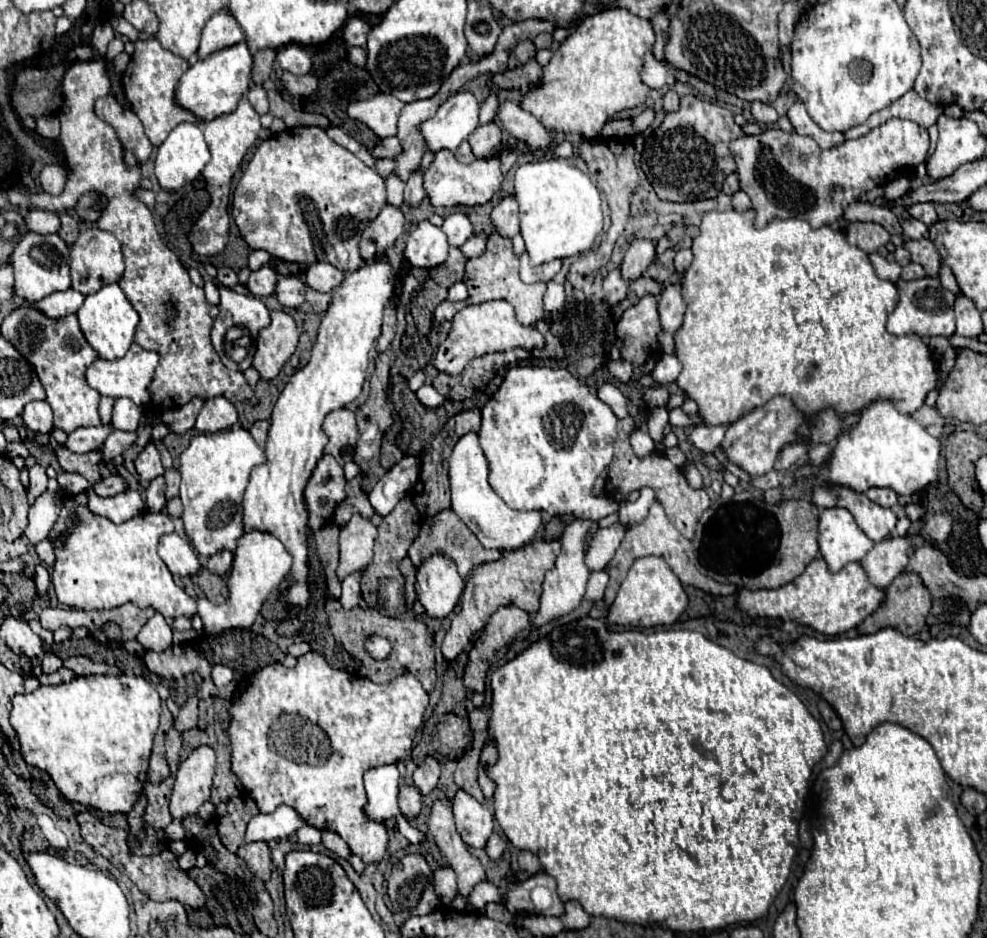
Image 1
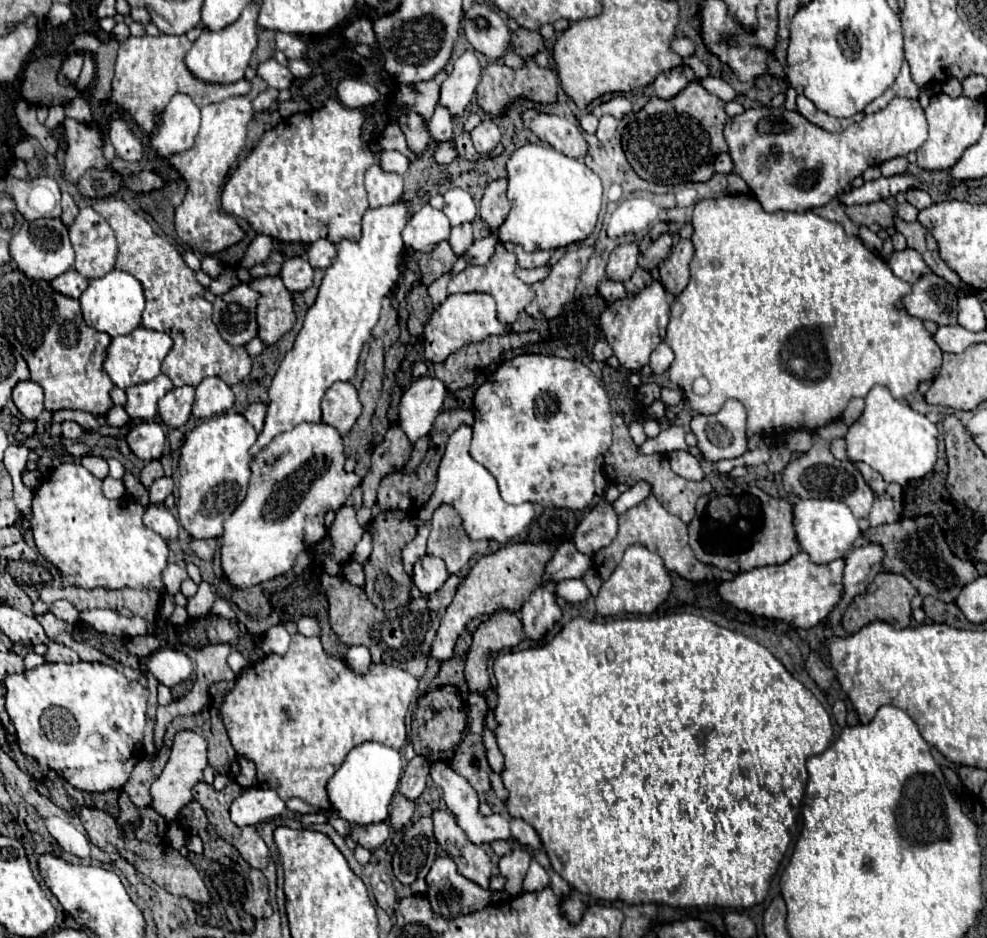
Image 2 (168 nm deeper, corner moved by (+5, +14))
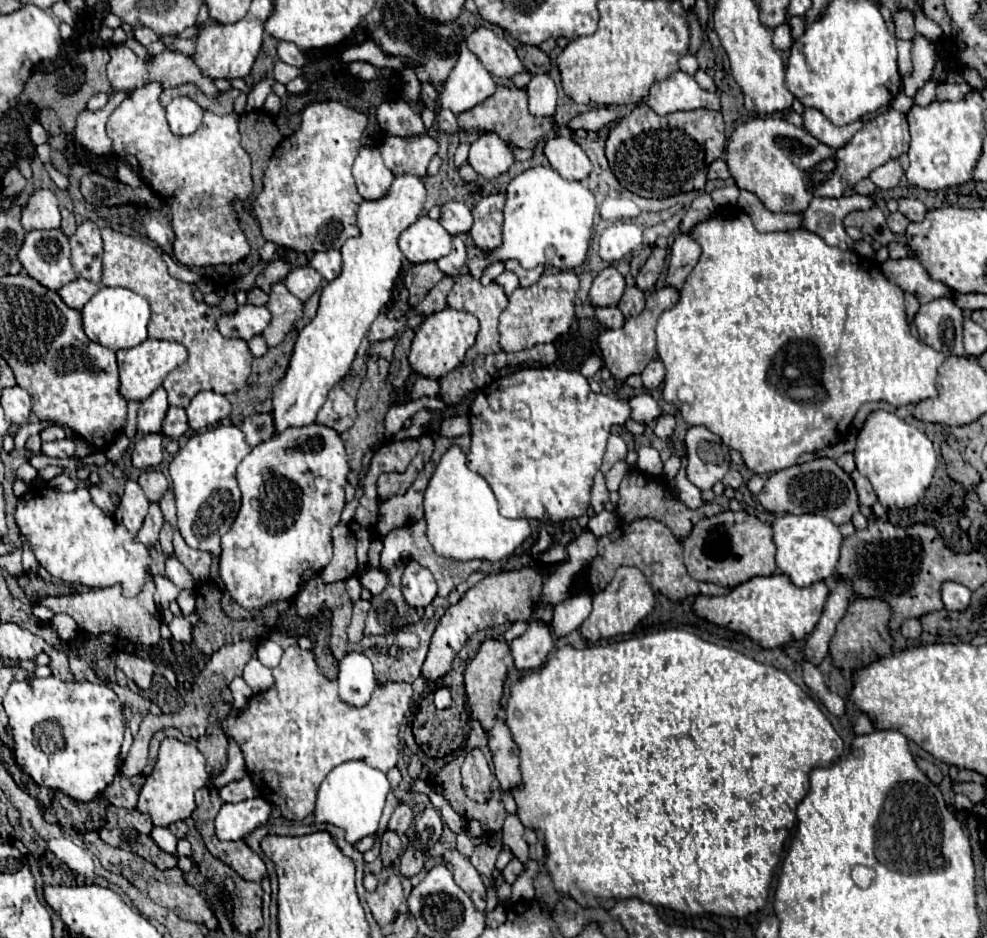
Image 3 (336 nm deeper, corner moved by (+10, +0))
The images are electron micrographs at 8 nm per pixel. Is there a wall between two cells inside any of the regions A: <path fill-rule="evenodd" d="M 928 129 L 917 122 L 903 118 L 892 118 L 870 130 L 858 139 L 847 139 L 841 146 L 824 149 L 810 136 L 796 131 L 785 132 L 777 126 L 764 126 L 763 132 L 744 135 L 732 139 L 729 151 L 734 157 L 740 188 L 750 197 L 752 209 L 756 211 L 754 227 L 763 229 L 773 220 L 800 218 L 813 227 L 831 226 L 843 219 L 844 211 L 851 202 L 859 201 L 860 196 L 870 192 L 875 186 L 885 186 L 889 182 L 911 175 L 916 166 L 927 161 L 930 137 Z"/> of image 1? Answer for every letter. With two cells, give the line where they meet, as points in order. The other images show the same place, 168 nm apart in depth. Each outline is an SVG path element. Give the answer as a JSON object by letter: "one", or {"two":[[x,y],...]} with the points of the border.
{"A":"one"}

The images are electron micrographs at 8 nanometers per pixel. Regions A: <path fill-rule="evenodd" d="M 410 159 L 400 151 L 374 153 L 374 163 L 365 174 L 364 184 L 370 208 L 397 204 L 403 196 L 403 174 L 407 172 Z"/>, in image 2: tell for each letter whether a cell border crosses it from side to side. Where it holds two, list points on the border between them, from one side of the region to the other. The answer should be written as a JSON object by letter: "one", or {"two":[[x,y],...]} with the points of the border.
{"A":{"two":[[380,153],[379,165],[385,171],[395,172],[401,177]]}}

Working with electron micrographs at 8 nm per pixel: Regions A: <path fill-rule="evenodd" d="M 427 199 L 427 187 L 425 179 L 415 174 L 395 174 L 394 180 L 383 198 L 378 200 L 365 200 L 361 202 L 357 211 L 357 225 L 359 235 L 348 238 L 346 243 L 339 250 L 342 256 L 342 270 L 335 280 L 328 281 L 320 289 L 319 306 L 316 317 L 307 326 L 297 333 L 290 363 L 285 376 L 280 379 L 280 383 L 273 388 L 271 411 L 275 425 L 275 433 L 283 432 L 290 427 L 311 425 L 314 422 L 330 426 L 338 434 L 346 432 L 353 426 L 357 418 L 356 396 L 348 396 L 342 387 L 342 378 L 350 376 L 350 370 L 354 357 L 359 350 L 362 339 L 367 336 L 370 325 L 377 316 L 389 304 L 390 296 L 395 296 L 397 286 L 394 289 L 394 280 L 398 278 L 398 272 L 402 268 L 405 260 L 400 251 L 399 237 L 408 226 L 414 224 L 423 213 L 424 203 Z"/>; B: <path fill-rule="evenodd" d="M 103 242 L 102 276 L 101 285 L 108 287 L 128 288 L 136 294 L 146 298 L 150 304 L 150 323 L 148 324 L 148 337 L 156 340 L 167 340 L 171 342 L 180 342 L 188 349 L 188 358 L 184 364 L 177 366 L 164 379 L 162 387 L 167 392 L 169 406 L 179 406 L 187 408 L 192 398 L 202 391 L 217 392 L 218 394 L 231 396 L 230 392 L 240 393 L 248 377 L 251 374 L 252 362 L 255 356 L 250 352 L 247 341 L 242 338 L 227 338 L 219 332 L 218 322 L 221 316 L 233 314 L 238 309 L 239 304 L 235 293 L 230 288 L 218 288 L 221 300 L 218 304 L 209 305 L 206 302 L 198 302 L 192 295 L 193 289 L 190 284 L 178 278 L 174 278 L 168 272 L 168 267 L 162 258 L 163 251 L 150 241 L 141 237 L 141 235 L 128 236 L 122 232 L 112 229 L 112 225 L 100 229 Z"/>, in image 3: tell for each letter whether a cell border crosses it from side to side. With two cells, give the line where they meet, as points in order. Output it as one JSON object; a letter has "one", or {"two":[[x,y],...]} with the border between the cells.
{"A":{"two":[[341,384],[337,384],[327,394],[325,401],[316,412],[316,421]]},"B":"one"}

